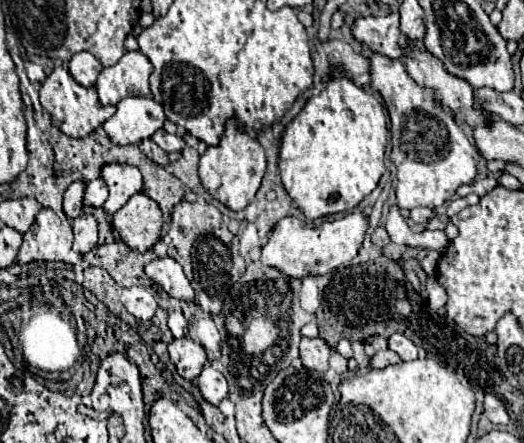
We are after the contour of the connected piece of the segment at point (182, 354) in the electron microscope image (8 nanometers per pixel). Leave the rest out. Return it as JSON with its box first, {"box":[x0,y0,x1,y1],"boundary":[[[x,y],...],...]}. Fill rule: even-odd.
{"box":[168,336,208,380],"boundary":[[[190,336],[170,342],[168,354],[176,366],[176,372],[186,380],[194,380],[202,372],[206,360],[208,360],[204,348],[200,344],[196,344]]]}

